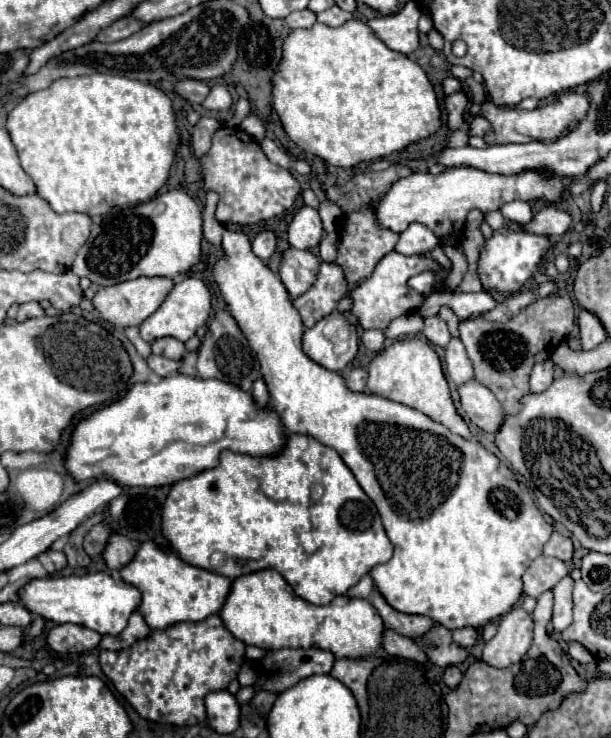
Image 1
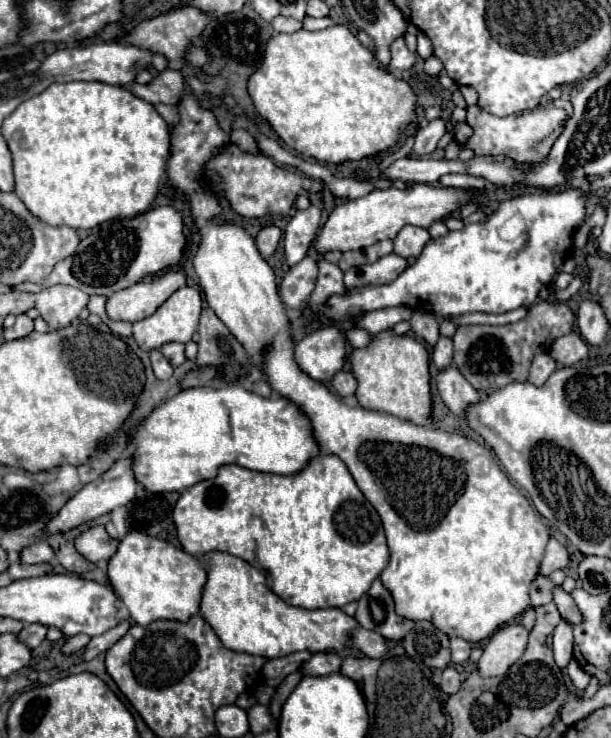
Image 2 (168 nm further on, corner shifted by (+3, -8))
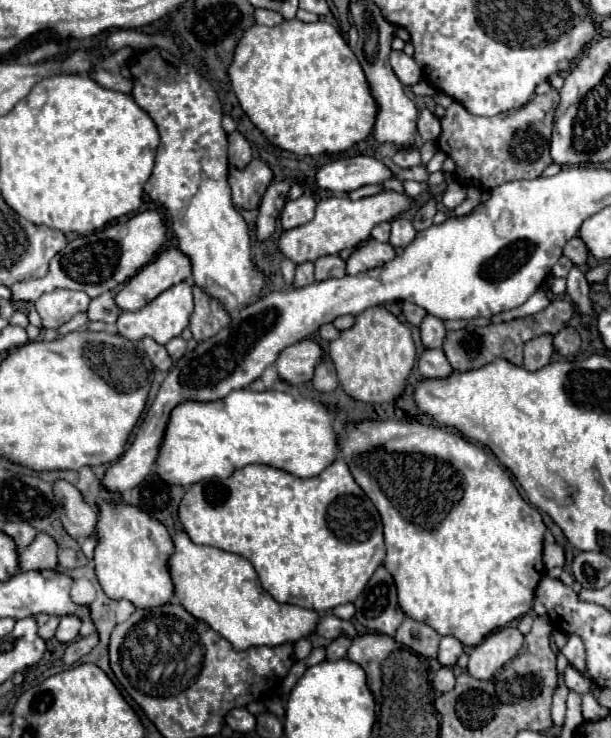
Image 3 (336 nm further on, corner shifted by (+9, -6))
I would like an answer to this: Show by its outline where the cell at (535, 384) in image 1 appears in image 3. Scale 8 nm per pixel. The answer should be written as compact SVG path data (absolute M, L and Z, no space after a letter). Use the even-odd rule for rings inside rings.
M545 334L545 336L533 338L525 344L525 362L523 362L525 370L535 372L551 362L551 354L553 354L551 340L553 340L553 336Z

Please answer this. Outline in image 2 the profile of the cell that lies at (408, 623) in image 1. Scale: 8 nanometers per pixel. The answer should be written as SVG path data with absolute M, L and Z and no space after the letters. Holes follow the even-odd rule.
M375 580L371 588L359 598L355 620L363 628L373 630L393 642L401 642L405 632L409 632L409 628L415 624L407 618L397 616L391 592L381 584L381 580Z

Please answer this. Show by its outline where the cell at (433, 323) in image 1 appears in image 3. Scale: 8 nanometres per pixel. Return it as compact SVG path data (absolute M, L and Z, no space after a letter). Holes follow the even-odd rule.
M403 302L403 314L405 314L407 322L413 324L413 326L421 326L423 318L427 316L427 312L421 306L415 306L411 302Z

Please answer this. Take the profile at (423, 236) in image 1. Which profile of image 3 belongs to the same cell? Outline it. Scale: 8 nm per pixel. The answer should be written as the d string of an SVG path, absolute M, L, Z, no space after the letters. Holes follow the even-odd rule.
M397 218L397 220L391 222L391 238L389 238L389 242L395 248L407 248L415 240L415 234L417 234L417 230L413 228L411 220Z

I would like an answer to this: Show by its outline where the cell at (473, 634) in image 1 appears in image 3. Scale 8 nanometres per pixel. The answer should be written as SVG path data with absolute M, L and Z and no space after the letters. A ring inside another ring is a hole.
M455 636L441 638L439 656L437 656L437 660L441 662L441 666L455 666L461 654L463 654L463 644Z

